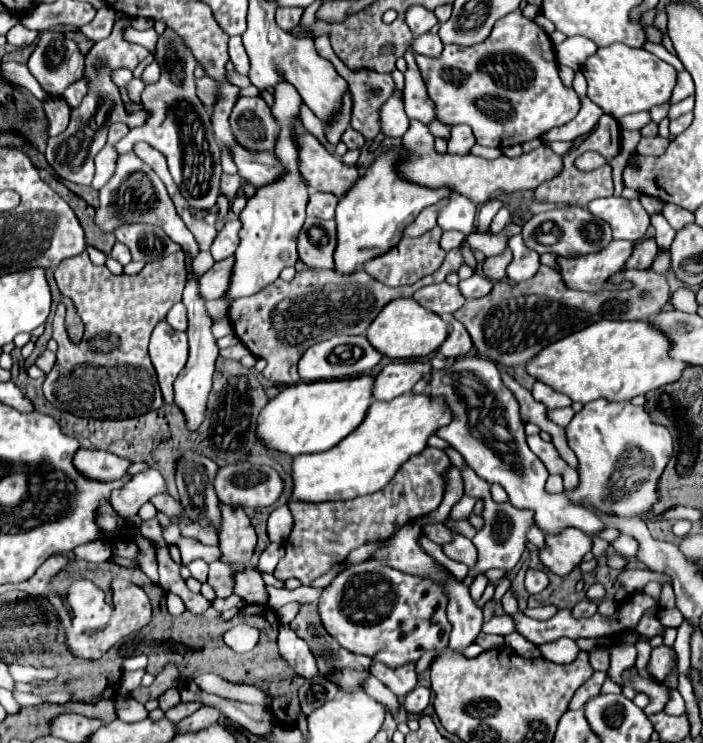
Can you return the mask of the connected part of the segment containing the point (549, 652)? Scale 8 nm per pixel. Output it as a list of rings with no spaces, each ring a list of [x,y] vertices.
[[[557,638],[557,640],[541,644],[537,648],[541,650],[541,656],[547,656],[549,660],[553,660],[557,664],[571,662],[577,656],[577,652],[579,652],[577,644],[573,640],[569,640],[569,638]]]

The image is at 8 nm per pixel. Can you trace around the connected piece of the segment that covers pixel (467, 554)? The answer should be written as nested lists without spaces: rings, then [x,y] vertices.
[[[451,530],[451,534],[453,534],[453,542],[443,544],[443,552],[445,552],[449,558],[464,563],[469,569],[473,568],[478,556],[474,544],[470,539],[461,536],[461,534],[455,532],[455,530]]]

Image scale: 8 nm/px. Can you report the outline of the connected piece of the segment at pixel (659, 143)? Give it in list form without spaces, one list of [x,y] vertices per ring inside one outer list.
[[[641,136],[641,154],[647,156],[661,156],[669,146],[669,138],[661,136]]]

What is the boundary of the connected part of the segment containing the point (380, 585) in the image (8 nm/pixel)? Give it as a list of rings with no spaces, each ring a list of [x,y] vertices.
[[[369,562],[351,566],[343,570],[321,594],[319,612],[325,630],[343,644],[343,648],[353,654],[363,654],[373,660],[387,664],[389,668],[399,668],[407,662],[417,662],[425,652],[439,654],[449,644],[449,620],[445,616],[445,594],[437,584],[421,576],[403,574],[391,568],[381,568]]]

